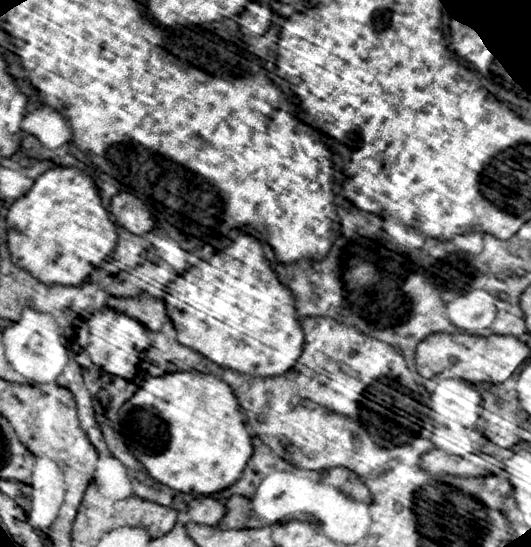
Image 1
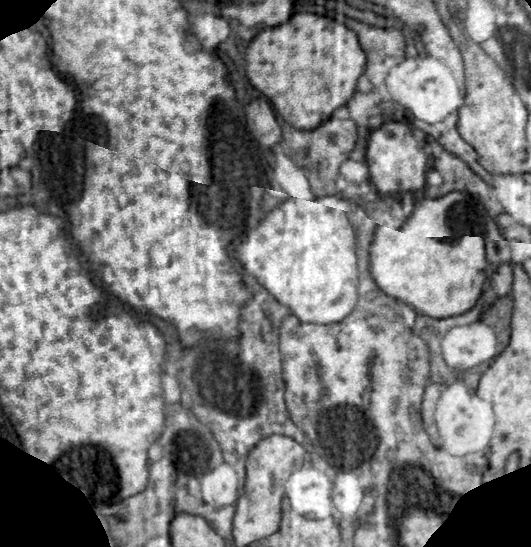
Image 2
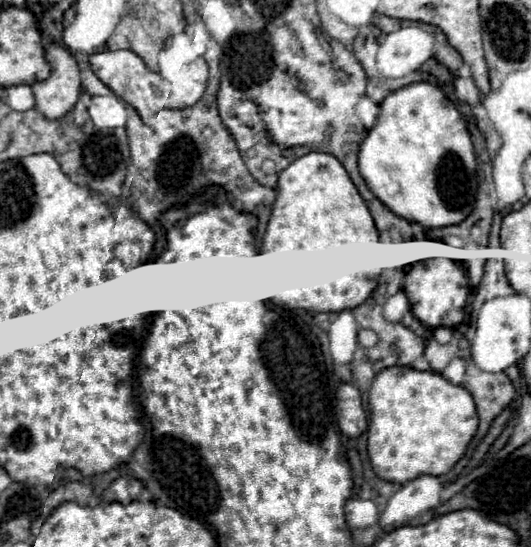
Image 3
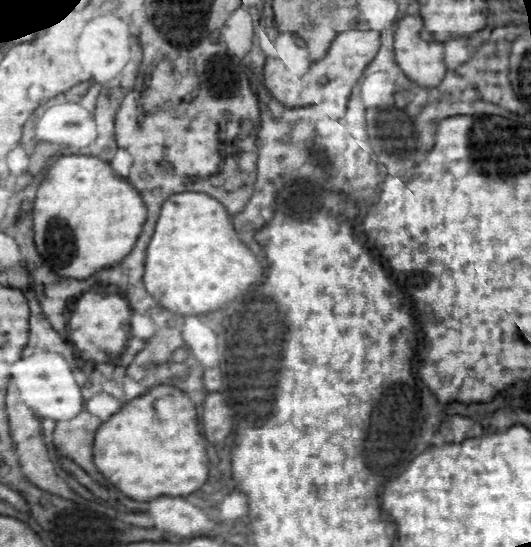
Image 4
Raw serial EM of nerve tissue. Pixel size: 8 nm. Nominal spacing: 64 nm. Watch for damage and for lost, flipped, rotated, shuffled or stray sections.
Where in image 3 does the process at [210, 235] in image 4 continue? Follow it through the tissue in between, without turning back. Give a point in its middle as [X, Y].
[321, 229]

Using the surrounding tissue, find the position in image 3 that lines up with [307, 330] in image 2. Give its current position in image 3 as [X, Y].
[277, 163]

